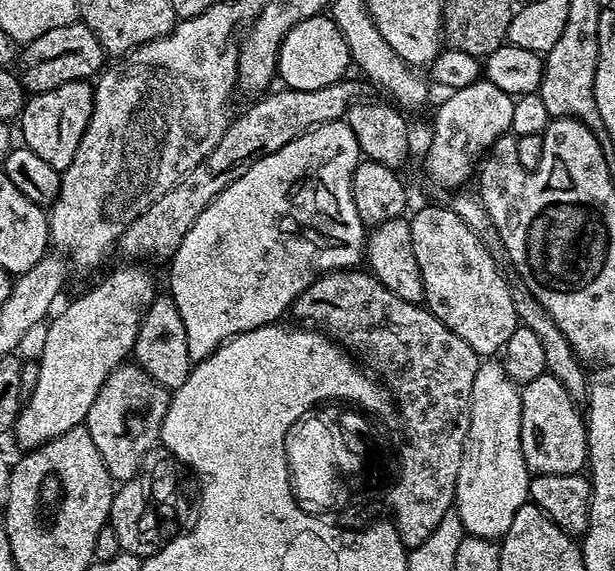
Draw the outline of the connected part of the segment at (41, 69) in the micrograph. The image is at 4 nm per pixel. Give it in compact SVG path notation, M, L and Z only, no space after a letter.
M75 21L59 29L50 29L25 44L20 53L20 63L21 59L24 65L23 71L20 71L22 86L29 94L38 94L62 84L86 81L97 76L105 66L106 54L86 23Z

